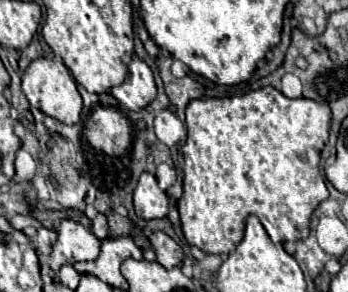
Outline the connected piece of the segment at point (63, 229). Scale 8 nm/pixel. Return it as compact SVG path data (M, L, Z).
M64 219L58 229L58 241L52 247L48 265L52 271L58 271L62 265L96 259L100 251L100 239L96 239L90 229L82 227L72 219Z

